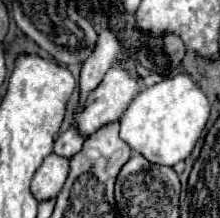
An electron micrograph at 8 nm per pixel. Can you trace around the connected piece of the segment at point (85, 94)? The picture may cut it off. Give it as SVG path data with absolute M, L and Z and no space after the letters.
M100 31L94 55L90 55L90 59L86 59L86 63L82 65L80 83L78 83L80 85L78 105L80 107L86 105L90 93L100 85L106 71L116 65L118 53L120 53L120 41L114 39L114 35L110 31Z

